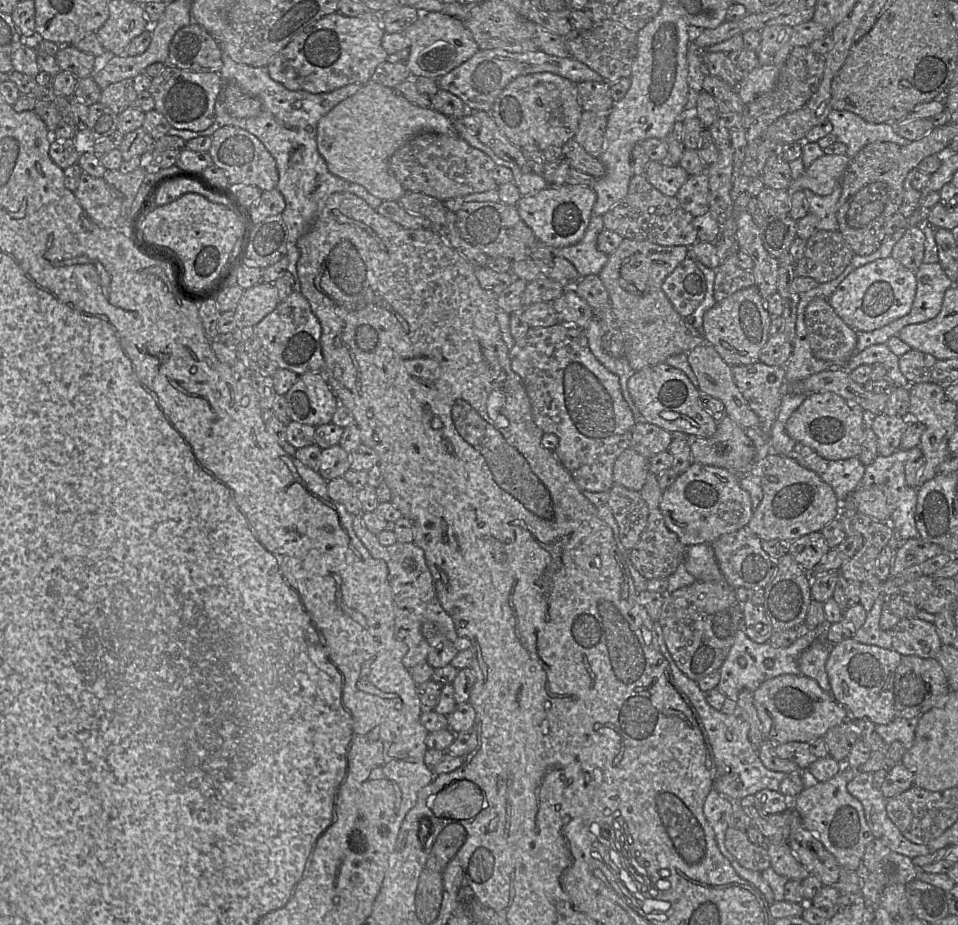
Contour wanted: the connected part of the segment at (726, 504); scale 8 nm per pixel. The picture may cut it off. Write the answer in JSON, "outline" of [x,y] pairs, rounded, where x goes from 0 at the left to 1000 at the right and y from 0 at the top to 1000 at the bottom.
{"outline":[[[725,499],[715,510],[708,514],[698,528],[692,531],[688,549],[692,556],[695,570],[705,576],[716,591],[733,587],[743,588],[751,581],[779,570],[787,555],[784,537],[772,525],[772,518],[766,510]]]}

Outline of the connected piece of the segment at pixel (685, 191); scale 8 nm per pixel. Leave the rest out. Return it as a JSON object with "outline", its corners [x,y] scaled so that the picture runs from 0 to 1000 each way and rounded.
{"outline":[[[737,186],[719,190],[707,211],[712,225],[722,234],[730,235],[741,227],[740,195]]]}

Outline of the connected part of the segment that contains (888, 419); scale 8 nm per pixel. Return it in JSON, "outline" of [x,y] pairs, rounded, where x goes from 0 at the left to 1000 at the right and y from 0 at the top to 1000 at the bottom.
{"outline":[[[924,446],[907,451],[907,461],[915,471],[918,492],[929,493],[939,485],[948,456],[948,451],[927,450]]]}

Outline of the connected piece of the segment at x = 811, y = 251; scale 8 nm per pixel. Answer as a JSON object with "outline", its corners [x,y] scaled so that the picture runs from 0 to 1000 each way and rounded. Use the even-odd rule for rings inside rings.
{"outline":[[[855,249],[841,261],[839,277],[831,284],[833,299],[846,299],[859,307],[876,299],[892,277],[876,250]]]}

